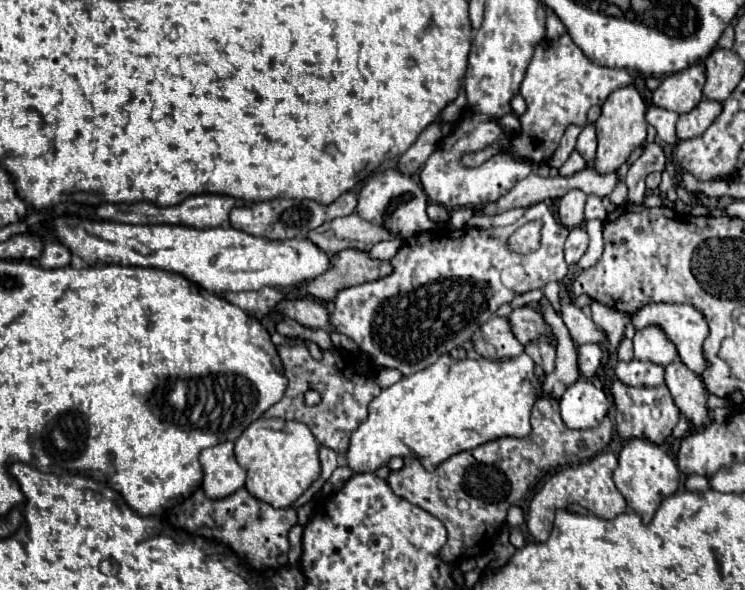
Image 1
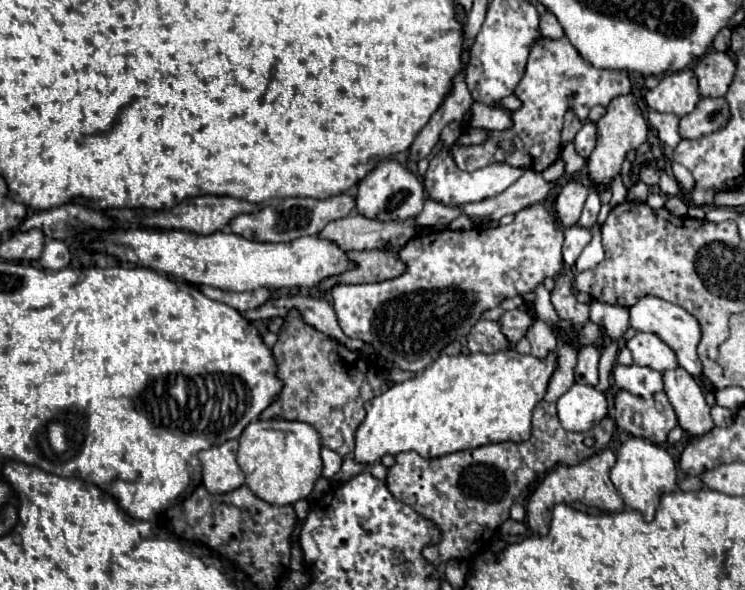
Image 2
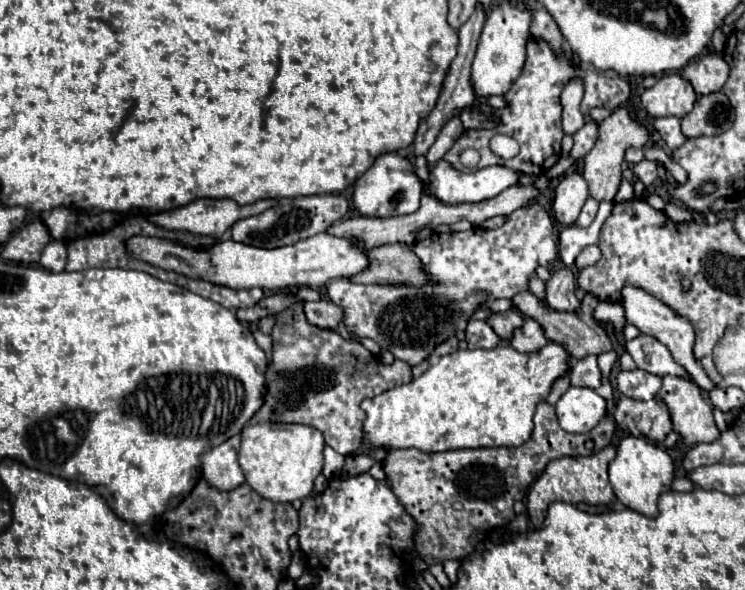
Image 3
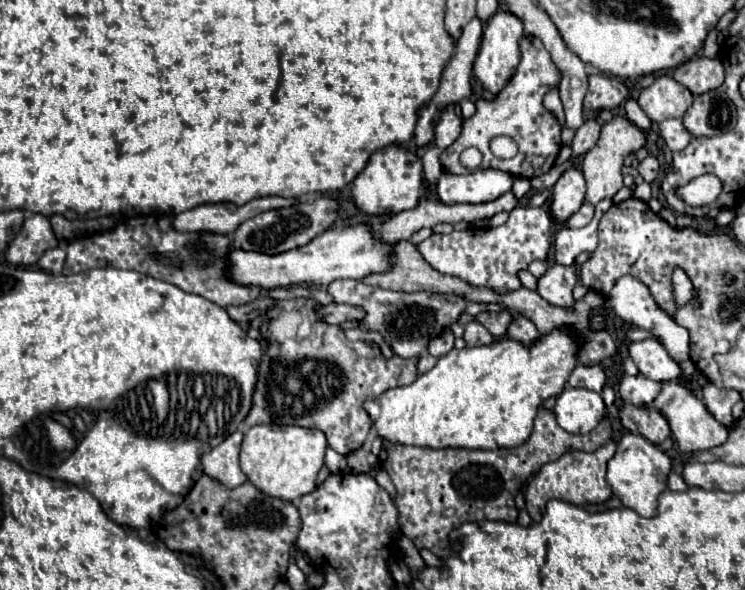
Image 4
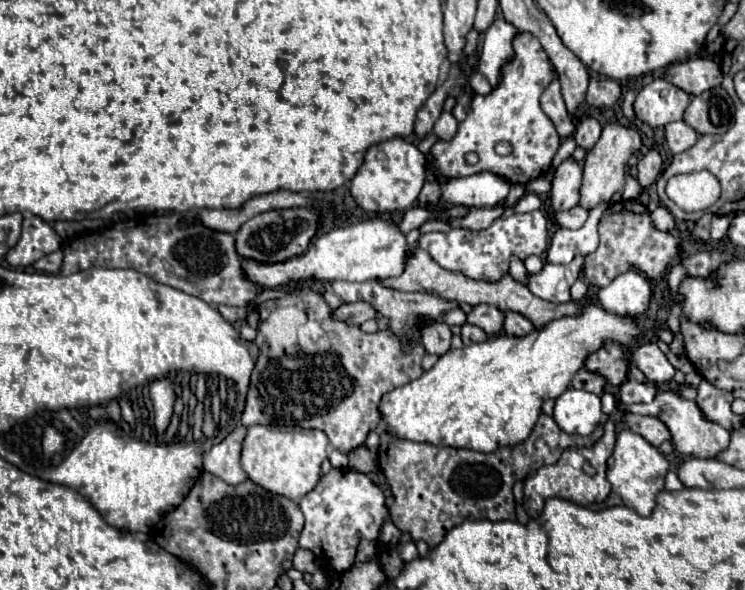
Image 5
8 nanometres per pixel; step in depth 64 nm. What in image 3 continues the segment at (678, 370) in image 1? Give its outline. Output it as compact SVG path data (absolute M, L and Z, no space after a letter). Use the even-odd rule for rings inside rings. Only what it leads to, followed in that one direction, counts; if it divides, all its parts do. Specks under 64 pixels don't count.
M678 376L662 378L660 398L664 400L664 404L666 404L668 412L670 412L674 432L682 438L682 442L686 446L708 444L708 442L720 438L720 430L716 428L716 422L714 422L714 416L712 416L712 406L700 396L700 388L692 380L678 378Z

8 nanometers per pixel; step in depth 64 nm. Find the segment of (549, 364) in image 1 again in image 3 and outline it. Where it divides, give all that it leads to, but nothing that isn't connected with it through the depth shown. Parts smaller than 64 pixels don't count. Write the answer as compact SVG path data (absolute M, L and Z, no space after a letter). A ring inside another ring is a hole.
M526 318L524 324L520 328L516 328L510 344L518 350L518 352L536 352L546 344L546 336L540 328L540 324L536 324L532 318Z

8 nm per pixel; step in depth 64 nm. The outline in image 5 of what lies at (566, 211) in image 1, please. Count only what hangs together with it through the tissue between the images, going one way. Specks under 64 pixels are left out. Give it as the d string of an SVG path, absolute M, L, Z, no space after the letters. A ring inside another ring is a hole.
M570 156L566 158L554 174L550 202L552 210L570 210L580 200L580 186L582 186L582 166Z

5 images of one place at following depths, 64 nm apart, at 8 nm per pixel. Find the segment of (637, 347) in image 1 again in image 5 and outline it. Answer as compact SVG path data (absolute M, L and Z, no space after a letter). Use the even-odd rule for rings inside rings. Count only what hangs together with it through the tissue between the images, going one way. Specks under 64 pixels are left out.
M654 342L638 346L632 352L632 360L644 372L644 376L656 384L668 384L674 378L674 366L666 360L662 350Z

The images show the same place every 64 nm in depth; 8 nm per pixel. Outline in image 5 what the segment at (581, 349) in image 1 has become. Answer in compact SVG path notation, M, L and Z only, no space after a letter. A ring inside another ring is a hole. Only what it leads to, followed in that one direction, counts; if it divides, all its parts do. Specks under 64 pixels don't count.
M582 368L574 380L572 380L572 388L580 388L580 390L588 390L596 396L602 396L604 394L604 386L606 386L606 380L600 376L600 374L594 374L594 372L588 372L586 368Z

